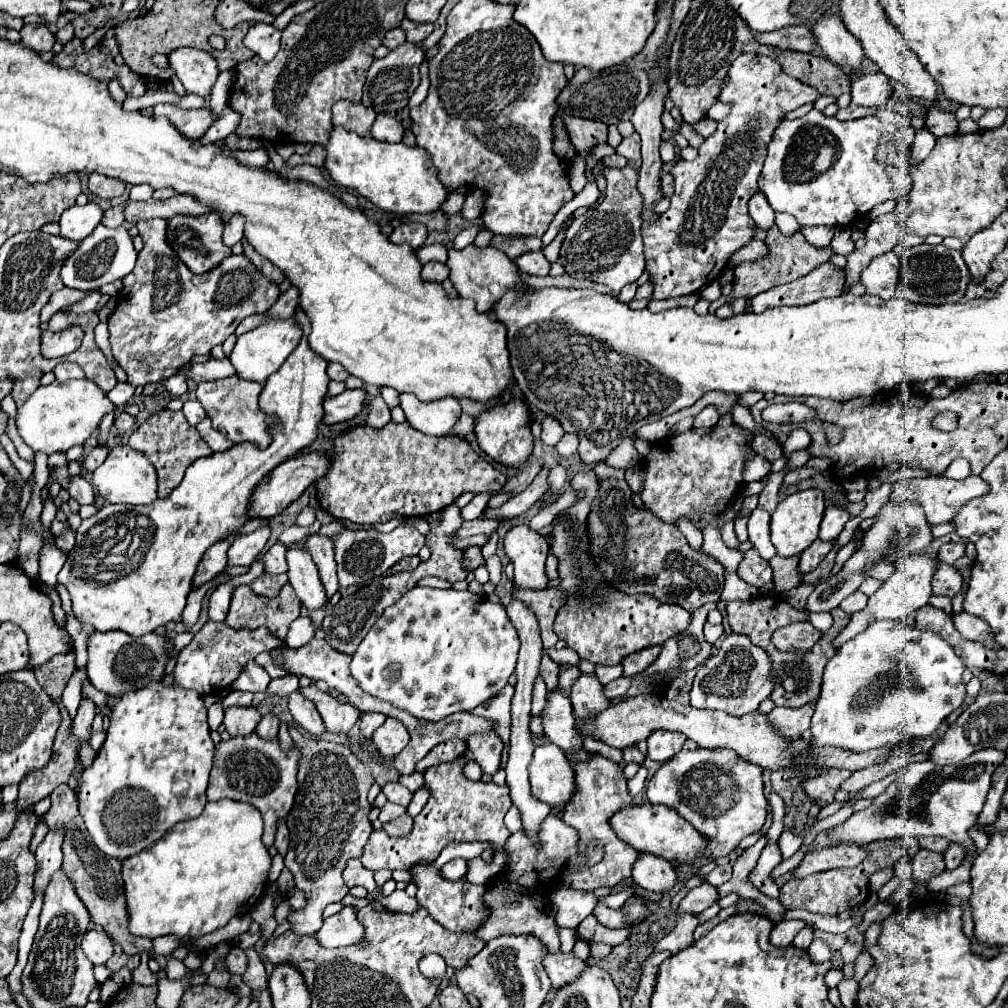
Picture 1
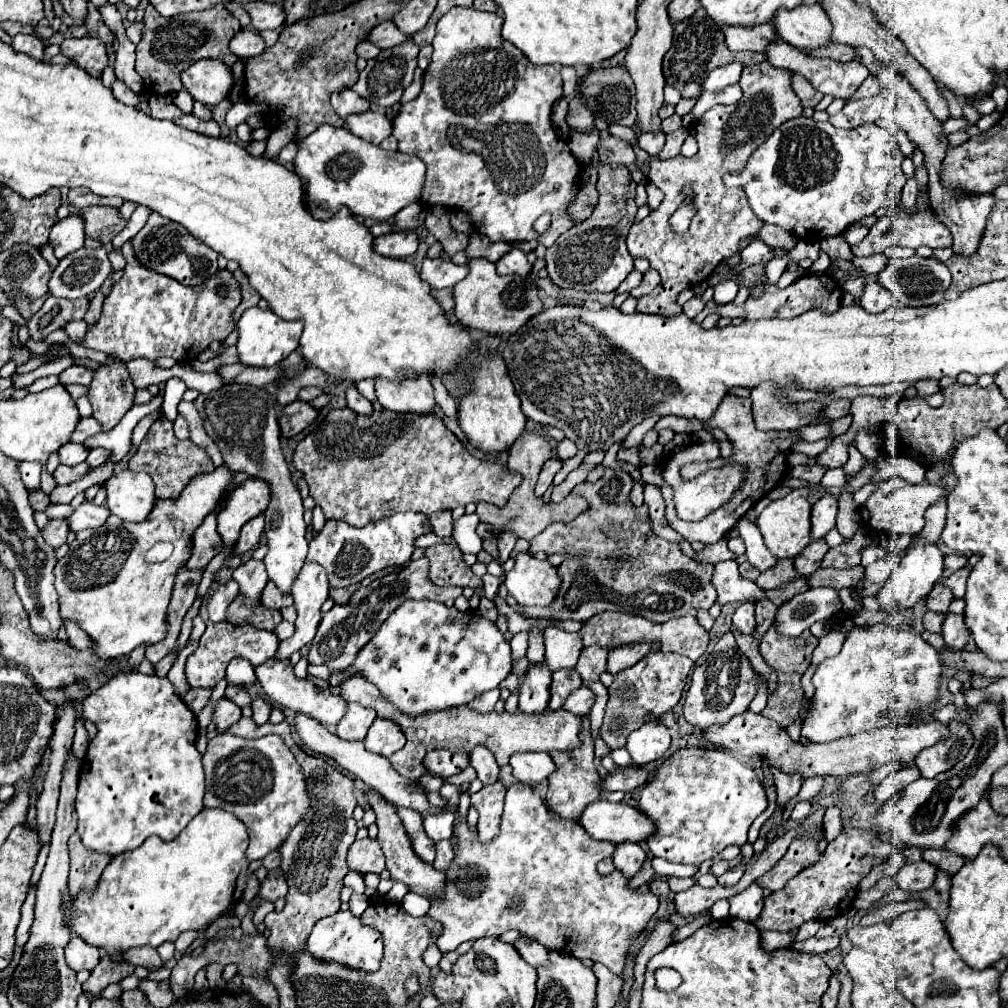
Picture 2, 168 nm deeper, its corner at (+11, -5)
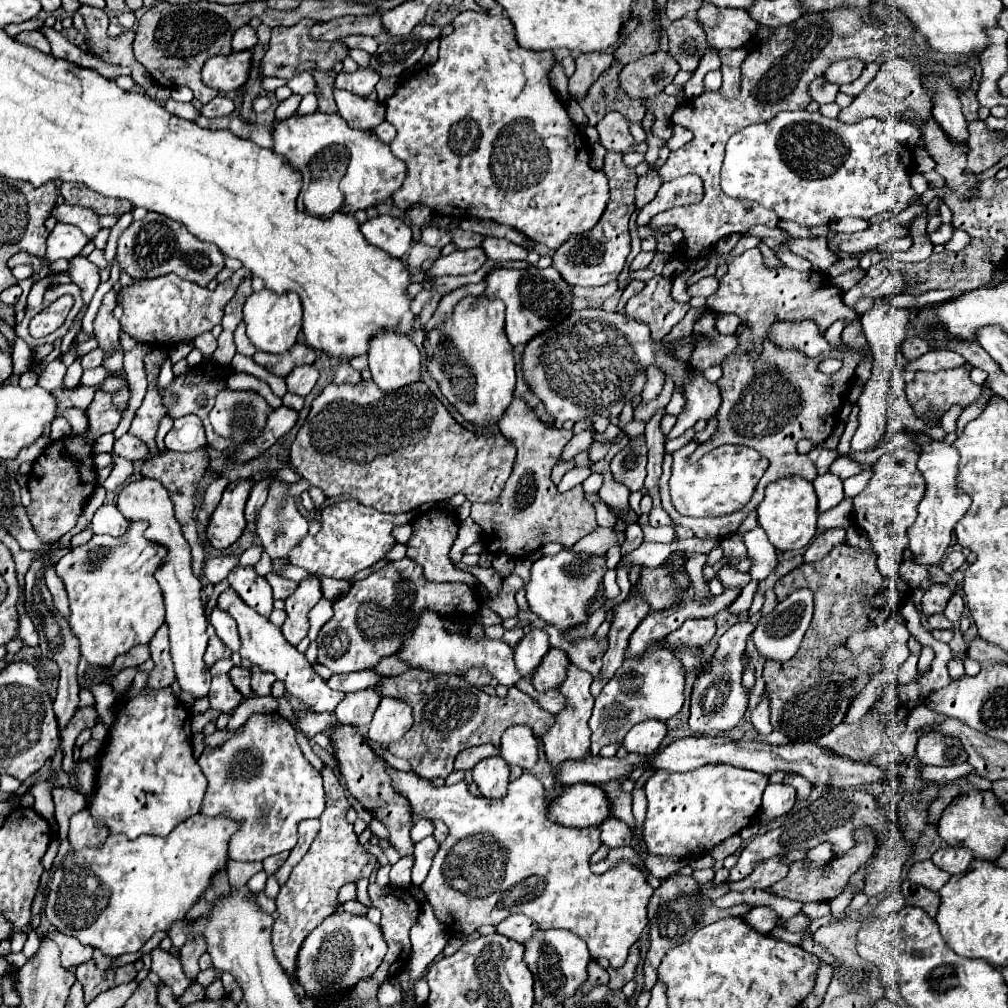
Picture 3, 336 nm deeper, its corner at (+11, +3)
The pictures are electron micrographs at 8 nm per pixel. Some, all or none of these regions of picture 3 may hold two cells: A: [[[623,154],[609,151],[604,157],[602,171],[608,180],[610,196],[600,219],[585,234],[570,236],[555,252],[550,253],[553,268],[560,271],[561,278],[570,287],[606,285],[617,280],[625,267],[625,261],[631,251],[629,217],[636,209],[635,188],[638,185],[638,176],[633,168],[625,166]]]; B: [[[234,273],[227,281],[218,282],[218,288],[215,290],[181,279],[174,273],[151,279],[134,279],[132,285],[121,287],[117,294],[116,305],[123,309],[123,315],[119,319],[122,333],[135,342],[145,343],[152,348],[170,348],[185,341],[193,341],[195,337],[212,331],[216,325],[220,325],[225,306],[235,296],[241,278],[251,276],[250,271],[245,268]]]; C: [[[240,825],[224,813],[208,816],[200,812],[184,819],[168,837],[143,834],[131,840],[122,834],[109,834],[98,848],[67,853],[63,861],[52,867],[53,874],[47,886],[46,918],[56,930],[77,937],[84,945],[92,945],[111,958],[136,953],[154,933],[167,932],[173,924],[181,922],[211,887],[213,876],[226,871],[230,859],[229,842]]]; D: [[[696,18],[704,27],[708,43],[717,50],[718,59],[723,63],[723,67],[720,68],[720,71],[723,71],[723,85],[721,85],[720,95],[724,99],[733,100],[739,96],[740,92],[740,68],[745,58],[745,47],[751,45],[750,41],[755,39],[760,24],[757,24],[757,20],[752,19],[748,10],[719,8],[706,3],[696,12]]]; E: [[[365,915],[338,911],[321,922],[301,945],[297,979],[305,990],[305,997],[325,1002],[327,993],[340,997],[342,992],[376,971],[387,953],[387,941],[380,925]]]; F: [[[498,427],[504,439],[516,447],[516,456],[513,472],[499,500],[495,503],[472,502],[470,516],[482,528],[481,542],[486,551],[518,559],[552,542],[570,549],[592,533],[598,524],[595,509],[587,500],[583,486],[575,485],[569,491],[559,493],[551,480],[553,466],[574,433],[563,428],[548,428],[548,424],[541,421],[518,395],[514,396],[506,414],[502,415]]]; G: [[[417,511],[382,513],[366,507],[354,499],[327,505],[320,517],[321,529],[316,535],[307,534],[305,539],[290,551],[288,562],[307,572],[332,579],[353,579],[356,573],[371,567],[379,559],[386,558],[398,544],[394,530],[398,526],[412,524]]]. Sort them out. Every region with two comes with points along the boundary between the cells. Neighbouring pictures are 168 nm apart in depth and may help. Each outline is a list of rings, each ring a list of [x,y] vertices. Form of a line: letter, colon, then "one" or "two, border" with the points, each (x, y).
A: one
B: one
C: one
D: two, border (744, 48), (719, 48), (717, 50)
E: one
F: one
G: one

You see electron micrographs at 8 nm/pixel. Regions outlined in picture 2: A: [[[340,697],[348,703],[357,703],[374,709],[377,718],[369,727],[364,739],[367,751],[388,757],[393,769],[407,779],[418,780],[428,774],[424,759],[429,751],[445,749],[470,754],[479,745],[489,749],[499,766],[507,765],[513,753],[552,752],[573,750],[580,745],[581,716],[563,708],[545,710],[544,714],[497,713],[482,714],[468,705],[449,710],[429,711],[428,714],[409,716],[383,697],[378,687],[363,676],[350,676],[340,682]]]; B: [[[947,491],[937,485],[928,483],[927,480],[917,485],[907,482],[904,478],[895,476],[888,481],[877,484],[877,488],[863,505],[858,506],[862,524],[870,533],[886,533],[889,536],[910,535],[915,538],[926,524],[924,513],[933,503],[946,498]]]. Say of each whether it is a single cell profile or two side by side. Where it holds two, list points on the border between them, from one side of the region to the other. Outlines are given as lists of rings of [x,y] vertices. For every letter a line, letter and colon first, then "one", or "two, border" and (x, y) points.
A: two, border (378, 716), (391, 719), (402, 730), (405, 738), (404, 745), (390, 758)
B: one

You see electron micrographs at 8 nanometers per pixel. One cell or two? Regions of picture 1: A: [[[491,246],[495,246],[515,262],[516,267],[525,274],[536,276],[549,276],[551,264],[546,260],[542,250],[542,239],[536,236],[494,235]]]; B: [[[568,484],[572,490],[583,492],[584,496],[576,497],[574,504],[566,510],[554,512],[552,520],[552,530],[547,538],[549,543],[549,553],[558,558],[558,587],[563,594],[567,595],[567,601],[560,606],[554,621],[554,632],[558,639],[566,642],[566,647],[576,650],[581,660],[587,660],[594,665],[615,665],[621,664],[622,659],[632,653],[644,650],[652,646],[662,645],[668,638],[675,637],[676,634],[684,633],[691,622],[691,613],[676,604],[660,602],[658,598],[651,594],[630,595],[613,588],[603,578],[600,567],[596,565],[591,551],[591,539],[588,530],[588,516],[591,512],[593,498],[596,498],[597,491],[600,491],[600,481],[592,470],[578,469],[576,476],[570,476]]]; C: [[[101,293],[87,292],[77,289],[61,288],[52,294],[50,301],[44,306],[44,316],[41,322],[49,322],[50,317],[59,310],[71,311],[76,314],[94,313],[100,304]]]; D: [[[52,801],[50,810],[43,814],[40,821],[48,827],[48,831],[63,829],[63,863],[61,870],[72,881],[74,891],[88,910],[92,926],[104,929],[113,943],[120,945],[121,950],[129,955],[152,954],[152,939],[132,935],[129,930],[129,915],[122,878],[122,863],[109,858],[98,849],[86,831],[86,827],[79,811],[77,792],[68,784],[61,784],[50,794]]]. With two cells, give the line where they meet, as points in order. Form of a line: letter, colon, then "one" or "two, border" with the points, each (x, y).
A: two, border (541, 251), (528, 251), (512, 260)
B: one
C: two, border (88, 293), (75, 302), (63, 309)
D: one

